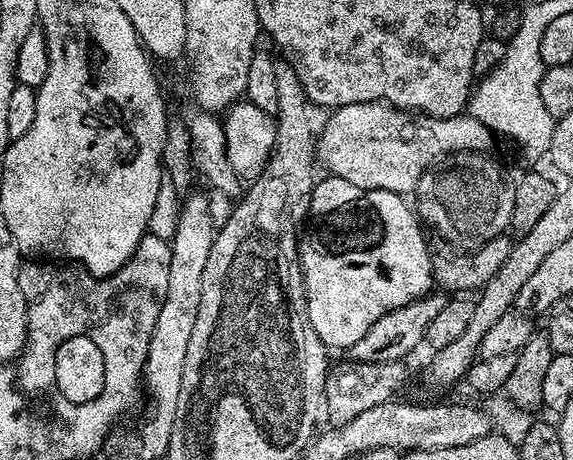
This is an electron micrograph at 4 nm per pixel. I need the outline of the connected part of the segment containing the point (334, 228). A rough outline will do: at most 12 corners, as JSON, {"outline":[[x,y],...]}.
{"outline":[[326,176],[298,243],[328,348],[431,293],[401,194]]}

